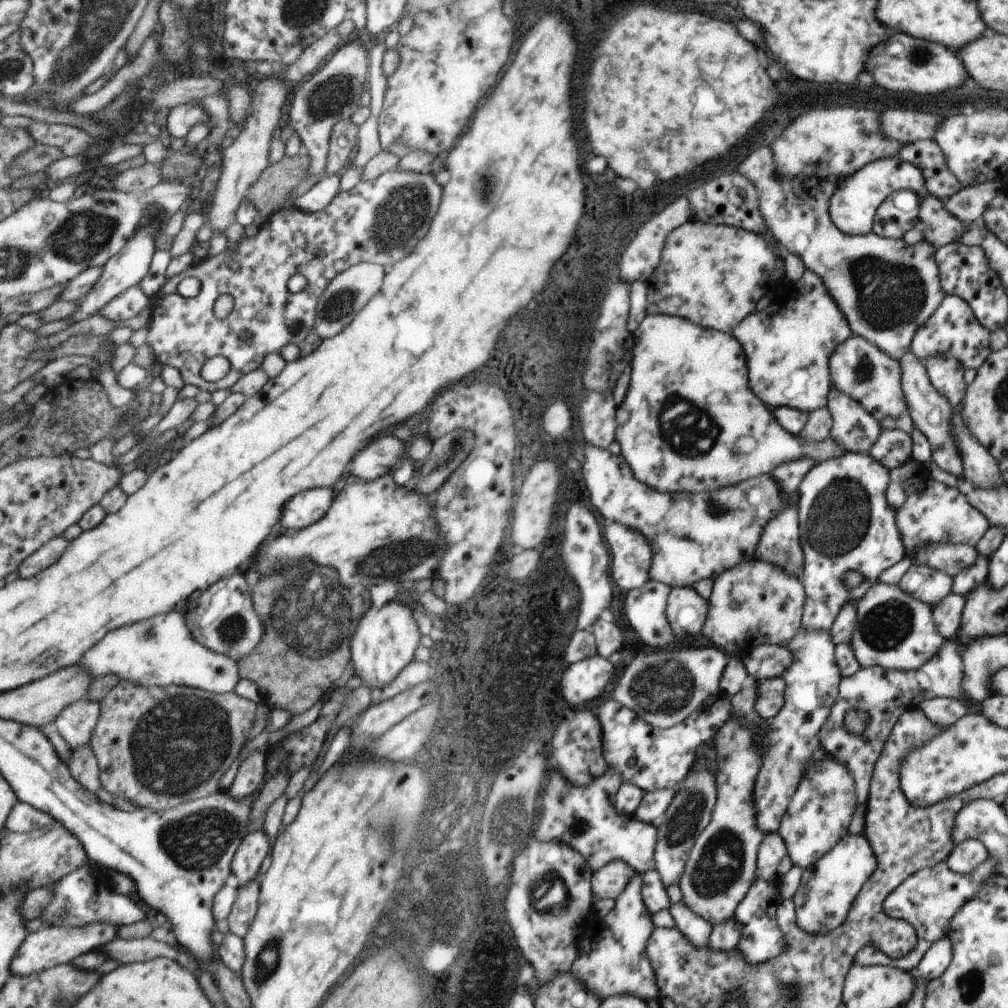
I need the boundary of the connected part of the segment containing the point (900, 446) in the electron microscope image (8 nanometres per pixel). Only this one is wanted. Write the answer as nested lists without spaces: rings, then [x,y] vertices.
[[[881,430],[881,436],[867,454],[891,472],[903,464],[909,464],[913,456],[913,440],[901,430]]]

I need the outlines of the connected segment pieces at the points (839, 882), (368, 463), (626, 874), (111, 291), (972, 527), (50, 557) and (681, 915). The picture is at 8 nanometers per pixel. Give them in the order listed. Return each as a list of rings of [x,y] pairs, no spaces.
[[[847,834],[831,852],[821,856],[821,860],[811,864],[809,868],[803,868],[799,890],[791,898],[797,908],[795,916],[797,926],[813,936],[827,934],[839,928],[847,920],[849,908],[853,906],[859,890],[871,878],[875,868],[877,868],[877,858],[867,838]]]
[[[381,436],[363,448],[363,452],[353,460],[351,470],[353,476],[361,480],[377,480],[387,472],[387,468],[393,472],[401,460],[403,444],[393,436]]]
[[[615,860],[593,872],[593,896],[599,900],[617,900],[627,884],[633,880],[635,870],[623,860]]]
[[[163,212],[159,218],[153,218],[153,222],[147,224],[143,230],[139,230],[137,236],[133,236],[133,240],[127,244],[127,248],[125,248],[119,256],[115,256],[115,258],[105,266],[103,278],[99,280],[99,284],[97,284],[83,300],[79,300],[77,312],[75,312],[75,316],[69,318],[69,320],[85,322],[85,320],[97,316],[97,314],[103,310],[103,306],[107,306],[113,298],[117,298],[119,294],[127,292],[129,288],[137,286],[137,284],[149,274],[149,268],[151,268],[151,262],[153,262],[153,256],[155,256],[155,250],[157,250],[157,248],[155,248],[155,238],[157,238],[157,234],[161,232],[163,216],[165,216],[165,212]]]
[[[931,478],[921,482],[921,488],[911,492],[895,514],[907,558],[925,546],[975,546],[991,528],[985,516],[979,516],[979,510],[965,510],[965,496],[957,488],[943,486]]]
[[[59,536],[55,540],[51,540],[49,544],[45,544],[45,548],[37,550],[29,560],[25,560],[25,564],[19,568],[19,576],[21,578],[33,578],[41,572],[45,572],[45,568],[53,566],[57,560],[61,560],[61,556],[65,554],[65,550],[71,546],[71,540],[65,536]]]
[[[677,902],[671,904],[667,908],[671,912],[671,918],[675,920],[675,928],[677,932],[685,934],[685,938],[689,938],[691,944],[695,946],[707,946],[709,944],[709,934],[711,934],[711,922],[707,922],[703,916],[697,916],[695,912],[689,910],[689,906],[685,906],[685,902]]]

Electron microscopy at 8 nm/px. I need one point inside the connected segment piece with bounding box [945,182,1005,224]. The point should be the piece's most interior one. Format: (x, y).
(968, 204)

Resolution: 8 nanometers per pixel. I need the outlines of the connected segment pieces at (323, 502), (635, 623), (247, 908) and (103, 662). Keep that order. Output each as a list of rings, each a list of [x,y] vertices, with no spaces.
[[[315,488],[309,492],[303,492],[301,496],[295,496],[283,512],[283,524],[287,528],[311,528],[315,522],[327,514],[327,510],[333,504],[333,490],[331,488]]]
[[[649,578],[649,582],[643,588],[627,592],[625,598],[623,614],[629,626],[651,648],[677,644],[677,638],[673,636],[673,630],[665,618],[665,604],[669,592],[671,588],[667,584]]]
[[[255,878],[247,888],[239,888],[239,902],[235,904],[231,916],[229,916],[229,932],[237,934],[241,938],[247,938],[251,932],[251,926],[259,912],[259,900],[261,900],[261,882]]]
[[[179,612],[161,614],[149,622],[111,632],[101,644],[87,652],[77,666],[83,666],[87,672],[91,672],[93,680],[117,674],[121,676],[121,680],[133,680],[147,688],[189,686],[213,694],[233,694],[243,680],[239,676],[237,660],[203,646],[193,636],[191,628]]]

